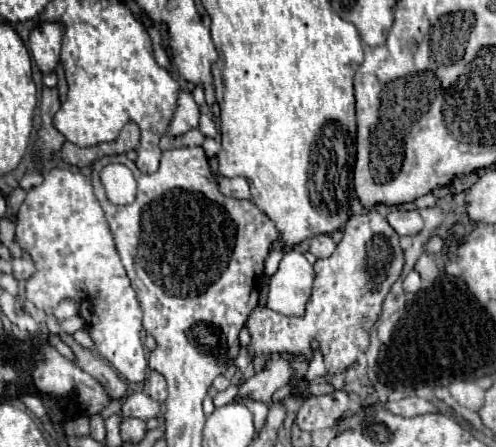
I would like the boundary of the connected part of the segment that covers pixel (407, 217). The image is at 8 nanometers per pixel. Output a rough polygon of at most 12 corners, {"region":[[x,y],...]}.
{"region":[[394,210],[388,222],[398,236],[424,228],[418,210]]}

